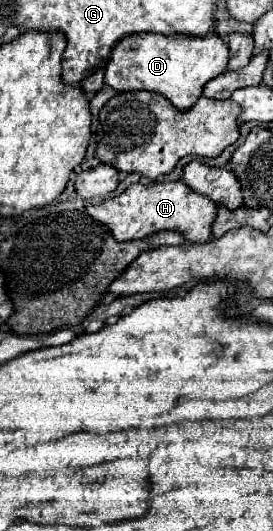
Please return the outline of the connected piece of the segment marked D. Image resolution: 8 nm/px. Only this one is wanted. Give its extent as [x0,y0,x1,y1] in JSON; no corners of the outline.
[105,34,229,110]

